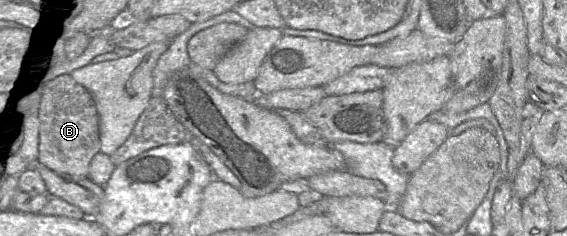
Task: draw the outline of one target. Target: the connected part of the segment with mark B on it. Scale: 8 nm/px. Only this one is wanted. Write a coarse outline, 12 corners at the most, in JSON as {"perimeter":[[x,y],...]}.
{"perimeter":[[44,92],[38,162],[88,178],[99,152],[92,95]]}

